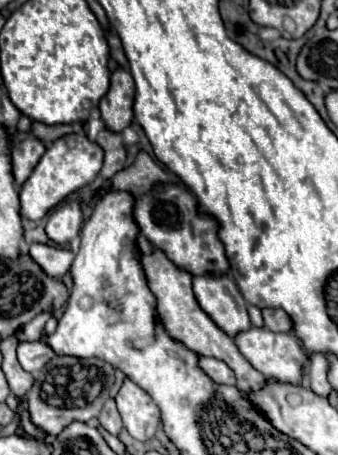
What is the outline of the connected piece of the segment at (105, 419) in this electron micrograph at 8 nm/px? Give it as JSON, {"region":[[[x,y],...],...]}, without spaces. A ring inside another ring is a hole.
{"region":[[[108,398],[108,402],[104,404],[104,408],[102,408],[98,420],[100,420],[100,424],[102,424],[110,434],[114,434],[114,436],[120,434],[120,430],[122,430],[122,418],[120,418],[120,414],[118,414],[118,410],[116,410],[116,402],[114,402],[112,398]]]}

